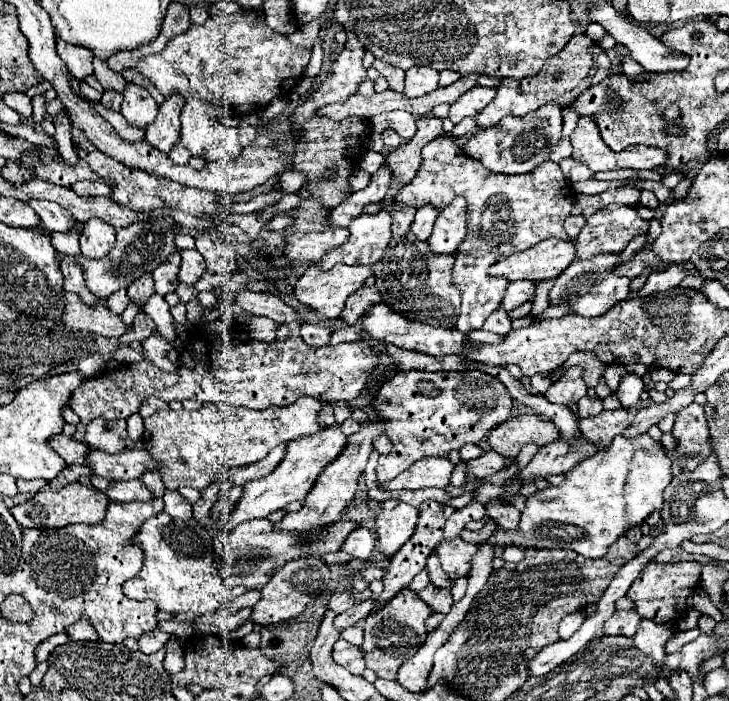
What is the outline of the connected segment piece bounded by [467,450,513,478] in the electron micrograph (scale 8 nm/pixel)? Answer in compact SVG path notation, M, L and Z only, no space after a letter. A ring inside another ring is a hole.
M491 450L491 452L487 452L487 454L483 454L483 456L475 458L475 460L471 460L467 464L467 474L475 474L477 478L489 478L495 472L507 468L511 462L513 460L503 458L503 456L497 456L497 452Z

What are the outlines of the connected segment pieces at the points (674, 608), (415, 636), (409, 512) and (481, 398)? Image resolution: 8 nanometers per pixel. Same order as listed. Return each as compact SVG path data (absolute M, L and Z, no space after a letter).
M651 562L633 582L633 586L627 592L627 598L635 602L635 610L641 618L657 623L671 622L677 620L679 614L685 610L689 594L699 586L699 576L701 576L701 566L697 562L675 562L675 564Z
M409 588L401 590L391 602L385 604L379 612L369 614L365 620L361 620L361 628L365 632L365 640L361 644L361 652L365 656L367 668L371 668L379 678L385 680L397 680L397 670L405 660L409 660L425 642L427 630L425 620L433 614L429 606L425 606L423 600L417 598L415 592Z
M399 502L393 510L383 510L377 514L375 518L375 528L377 528L377 548L381 554L385 556L393 556L395 552L399 552L399 548L413 536L413 528L417 526L417 508Z
M395 372L385 380L373 400L373 408L385 420L385 434L393 444L393 452L379 456L377 480L389 482L407 470L415 460L441 456L469 442L477 444L489 430L503 424L511 416L513 398L507 388L493 376L471 372Z

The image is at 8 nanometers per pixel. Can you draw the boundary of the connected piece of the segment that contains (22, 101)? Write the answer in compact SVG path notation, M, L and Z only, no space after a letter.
M3 94L3 102L9 106L9 108L13 108L15 112L19 112L21 116L25 116L25 118L29 118L31 114L33 114L33 110L31 110L31 98L27 96L27 94Z

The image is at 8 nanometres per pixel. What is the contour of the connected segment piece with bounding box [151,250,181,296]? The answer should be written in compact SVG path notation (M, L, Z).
M179 250L173 252L173 256L169 256L169 260L165 260L165 264L159 264L155 270L153 270L153 280L155 280L155 292L165 296L169 292L175 292L177 290L177 274L179 274L179 262L181 262L181 256L179 256Z

